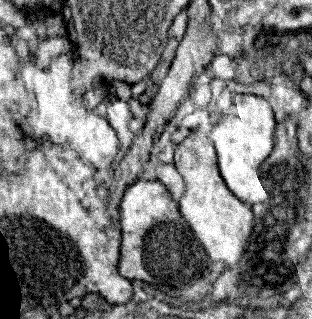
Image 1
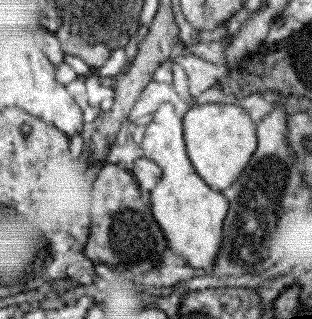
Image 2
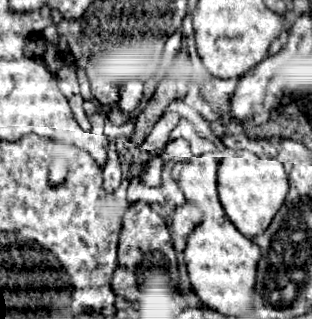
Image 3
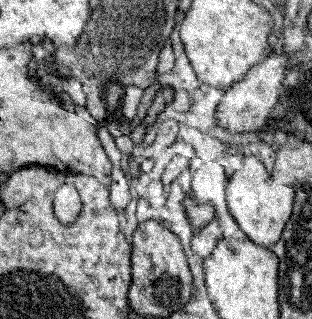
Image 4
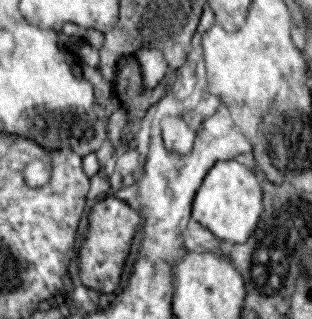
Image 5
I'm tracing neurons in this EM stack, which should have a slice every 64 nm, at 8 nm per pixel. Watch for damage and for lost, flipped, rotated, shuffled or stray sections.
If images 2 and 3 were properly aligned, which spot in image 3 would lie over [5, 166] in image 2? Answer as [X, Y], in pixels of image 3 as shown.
[37, 198]

